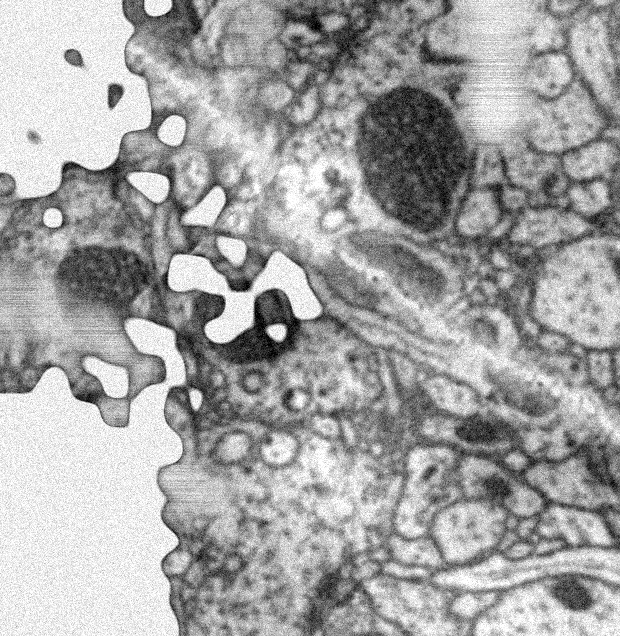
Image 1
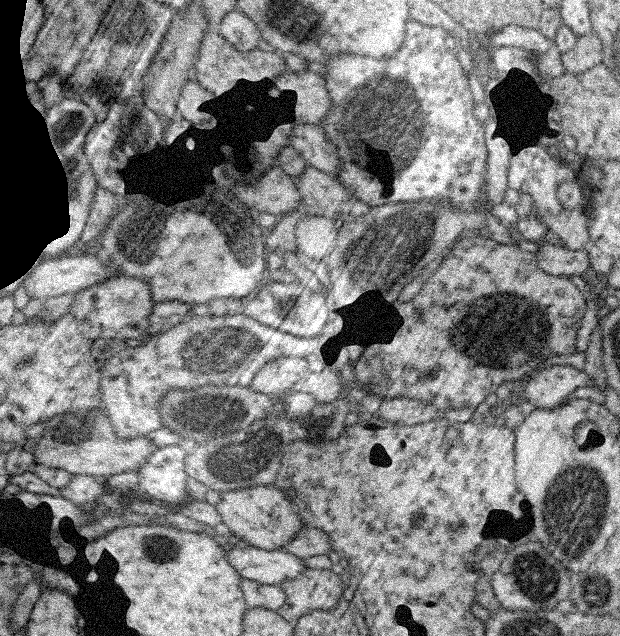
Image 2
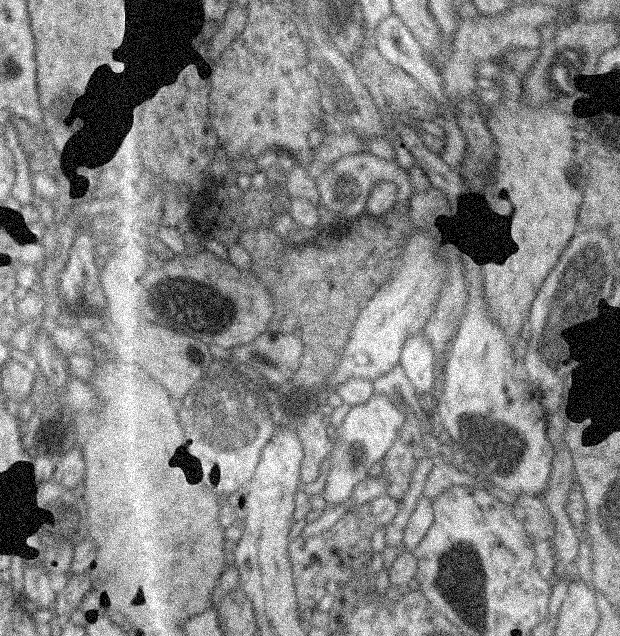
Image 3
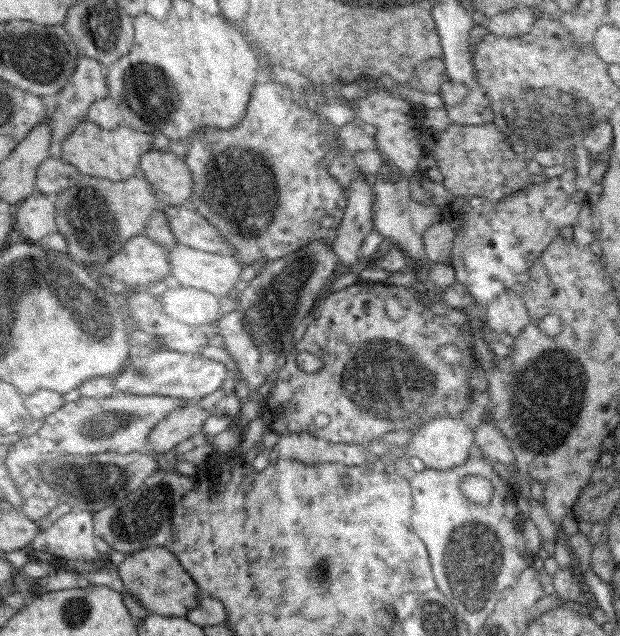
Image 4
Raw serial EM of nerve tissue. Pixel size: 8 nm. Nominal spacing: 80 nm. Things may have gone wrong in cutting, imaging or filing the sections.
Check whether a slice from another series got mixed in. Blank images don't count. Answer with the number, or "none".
3

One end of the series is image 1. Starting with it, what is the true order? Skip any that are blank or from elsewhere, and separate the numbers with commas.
1, 2, 4

